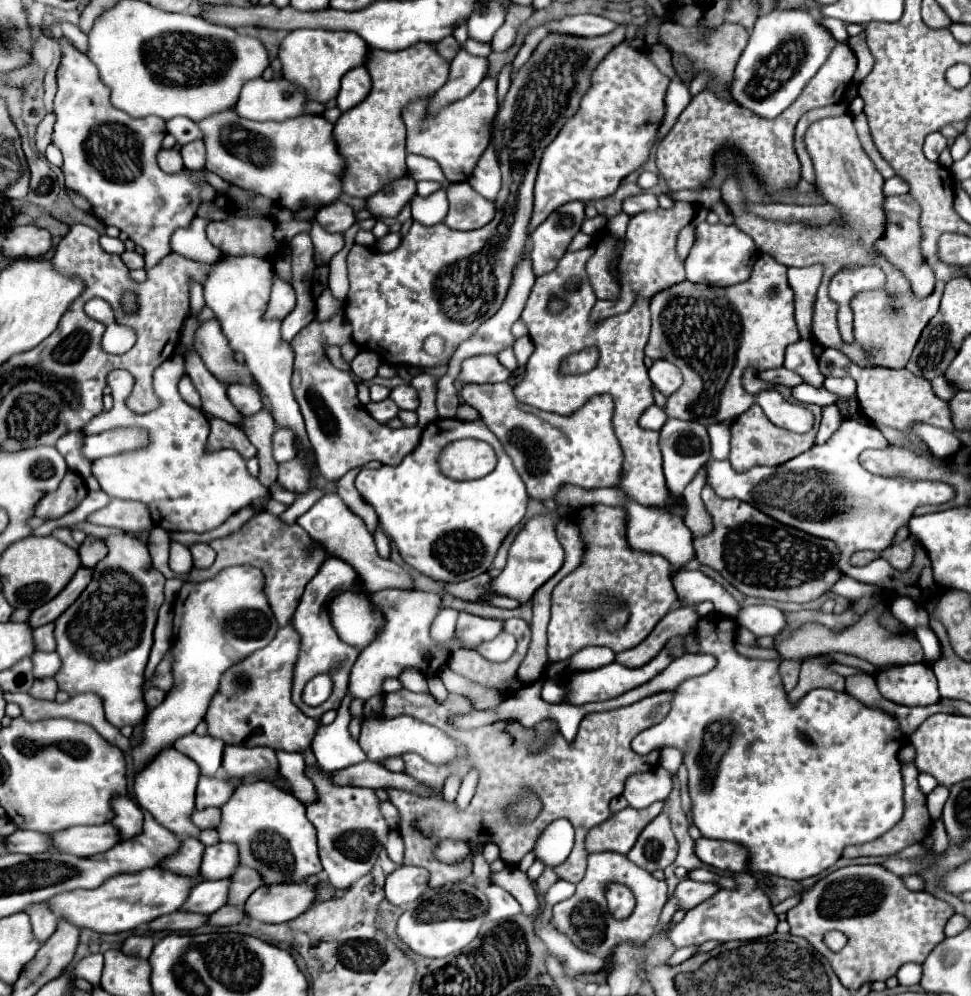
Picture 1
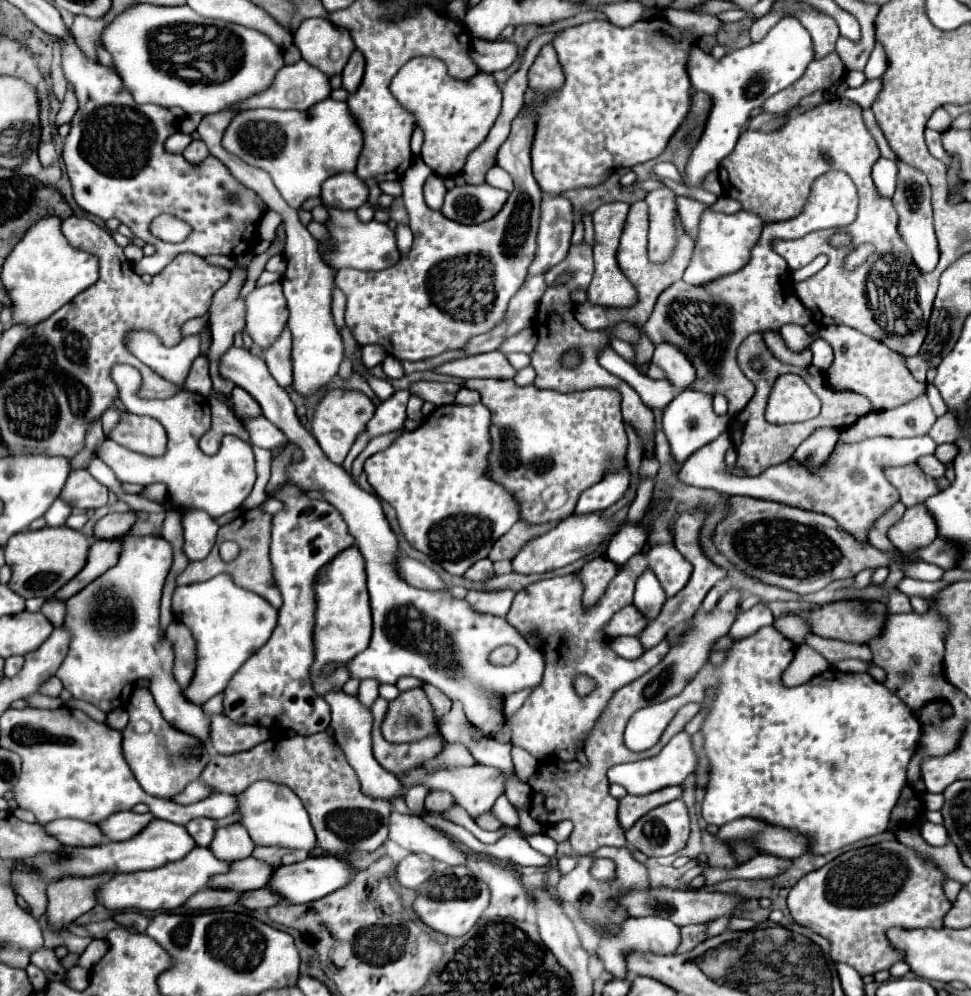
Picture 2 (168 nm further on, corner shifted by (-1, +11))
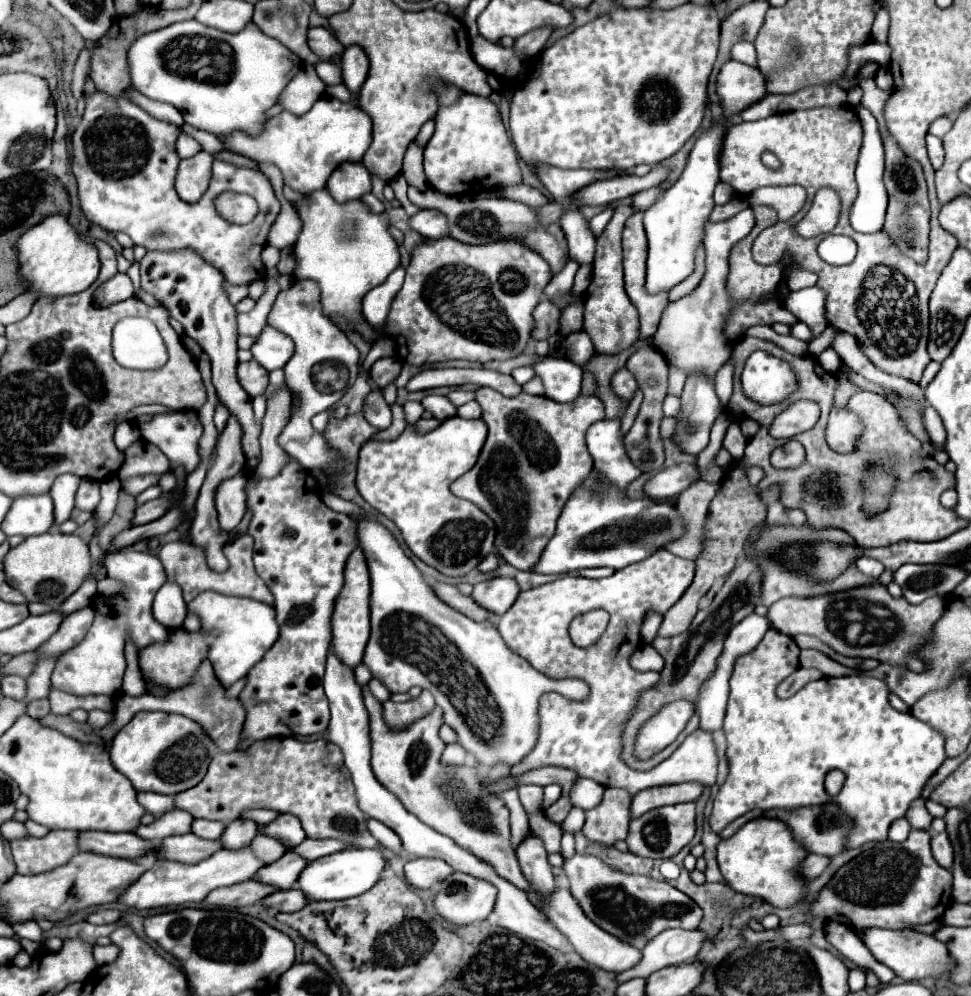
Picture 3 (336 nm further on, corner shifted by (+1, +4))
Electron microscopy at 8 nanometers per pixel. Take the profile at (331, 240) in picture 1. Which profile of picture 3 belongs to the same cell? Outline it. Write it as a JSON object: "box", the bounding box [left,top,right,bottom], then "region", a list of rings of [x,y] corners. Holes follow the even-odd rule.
{"box":[222,96,372,194],"region":[[[324,96],[312,106],[310,112],[306,112],[302,116],[296,116],[296,114],[284,110],[282,114],[270,118],[268,124],[266,124],[264,134],[260,134],[256,138],[244,136],[244,132],[236,132],[236,136],[222,136],[222,140],[226,142],[228,148],[232,148],[232,152],[244,154],[244,156],[248,156],[252,160],[258,160],[258,162],[272,162],[272,164],[276,164],[282,170],[282,174],[284,174],[284,182],[290,188],[294,188],[300,194],[310,194],[310,192],[320,190],[320,188],[326,186],[328,176],[332,174],[332,170],[338,164],[348,162],[348,160],[352,160],[352,162],[360,162],[362,160],[364,152],[368,150],[368,146],[372,142],[372,120],[358,106],[354,106],[350,102],[340,102],[334,96]]]}

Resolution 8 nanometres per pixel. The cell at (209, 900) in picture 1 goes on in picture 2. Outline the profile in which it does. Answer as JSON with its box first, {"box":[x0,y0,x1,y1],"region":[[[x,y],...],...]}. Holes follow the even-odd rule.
{"box":[208,857,274,893],"region":[[[246,857],[242,861],[234,861],[226,873],[210,877],[208,887],[244,893],[250,889],[266,887],[266,877],[270,877],[272,871],[274,869],[270,869],[270,865],[262,865],[262,861],[254,857]]]}

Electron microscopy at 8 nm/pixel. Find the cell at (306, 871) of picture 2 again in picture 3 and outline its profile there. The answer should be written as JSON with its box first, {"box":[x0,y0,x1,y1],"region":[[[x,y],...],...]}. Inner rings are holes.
{"box":[298,846,388,900],"region":[[[382,846],[348,848],[344,852],[336,852],[332,856],[312,860],[300,874],[298,886],[310,900],[344,900],[344,898],[360,896],[366,890],[370,890],[376,884],[376,880],[380,880],[386,864],[388,864],[388,858]]]}

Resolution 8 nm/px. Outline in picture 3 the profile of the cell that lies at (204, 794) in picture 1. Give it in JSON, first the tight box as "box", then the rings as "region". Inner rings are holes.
{"box":[136,792,172,816],"region":[[[136,792],[136,800],[140,802],[140,806],[144,806],[146,812],[160,816],[168,810],[172,810],[172,796],[164,796],[164,794],[156,794],[156,792]]]}

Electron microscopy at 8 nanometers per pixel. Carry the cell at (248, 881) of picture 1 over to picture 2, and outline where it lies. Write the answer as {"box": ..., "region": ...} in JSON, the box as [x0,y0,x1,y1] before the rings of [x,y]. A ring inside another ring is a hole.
{"box":[252,849,292,867],"region":[[[254,849],[252,857],[268,863],[270,867],[278,867],[278,865],[282,865],[282,857],[286,853],[292,853],[292,851],[288,851],[288,849]]]}

